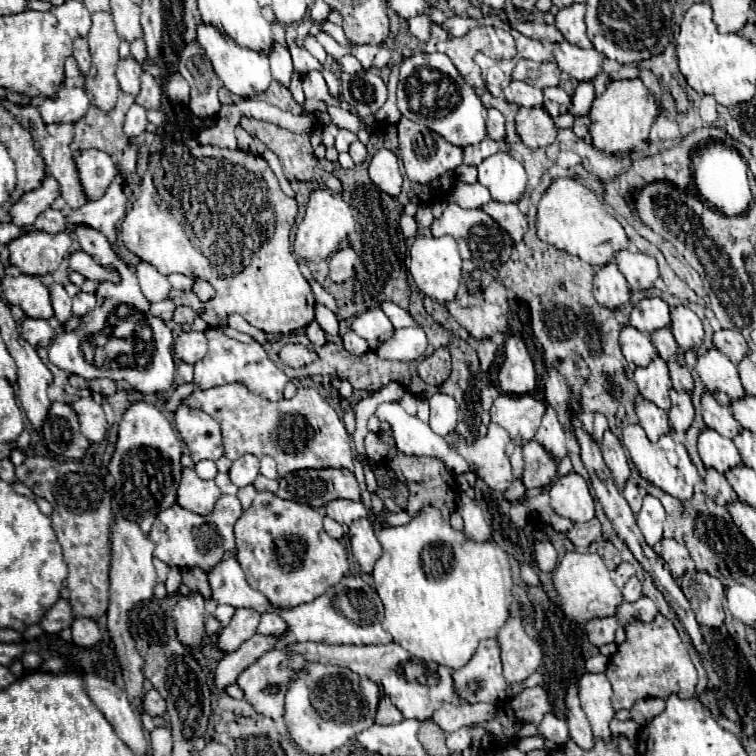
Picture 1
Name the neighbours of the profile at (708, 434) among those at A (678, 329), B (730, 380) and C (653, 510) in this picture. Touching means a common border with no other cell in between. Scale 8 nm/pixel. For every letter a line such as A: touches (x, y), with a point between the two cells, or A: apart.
A: apart
B: apart
C: apart

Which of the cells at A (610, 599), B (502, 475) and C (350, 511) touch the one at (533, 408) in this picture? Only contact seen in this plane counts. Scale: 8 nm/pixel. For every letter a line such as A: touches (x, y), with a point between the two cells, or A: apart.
A: apart
B: touches (504, 428)
C: apart

